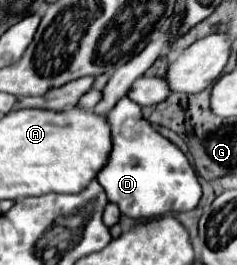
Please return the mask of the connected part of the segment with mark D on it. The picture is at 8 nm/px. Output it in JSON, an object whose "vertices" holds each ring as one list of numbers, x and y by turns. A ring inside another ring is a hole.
{"vertices":[[126,95,110,109,108,119,114,147,106,167,98,173,98,183,104,187,108,201,116,203,120,213,132,219,152,219,170,211,192,211,202,197,202,189,186,155,156,133,152,125,144,121,140,105,132,103]]}

